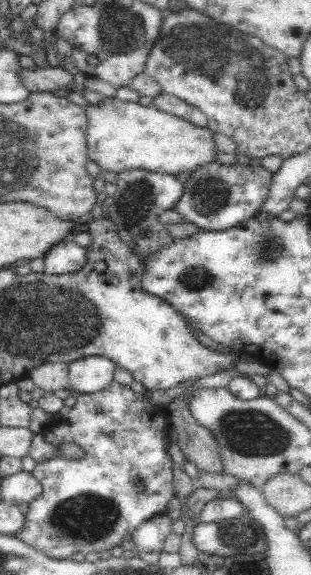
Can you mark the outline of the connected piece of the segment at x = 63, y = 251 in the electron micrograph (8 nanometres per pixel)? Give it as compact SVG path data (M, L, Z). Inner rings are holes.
M62 240L43 257L44 273L62 275L77 272L86 263L87 250L72 240Z

